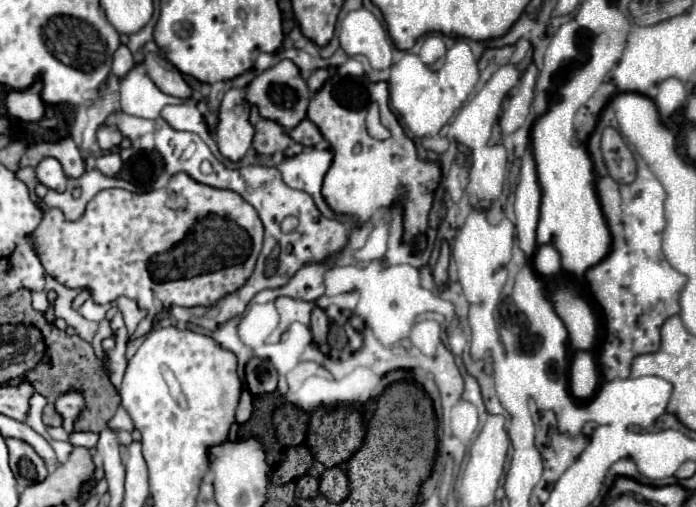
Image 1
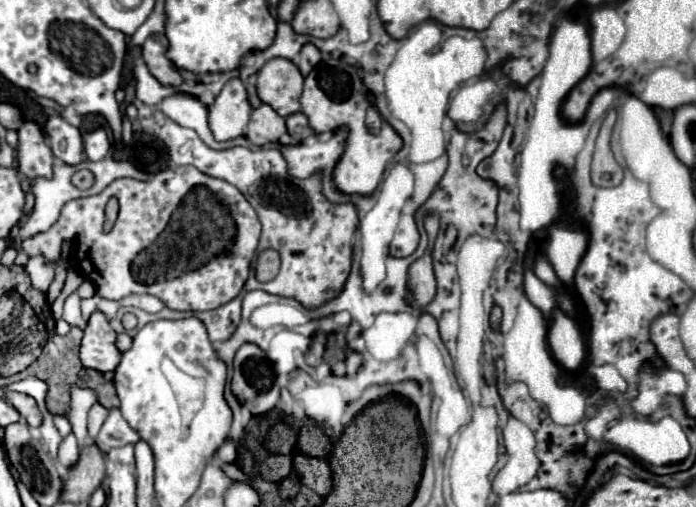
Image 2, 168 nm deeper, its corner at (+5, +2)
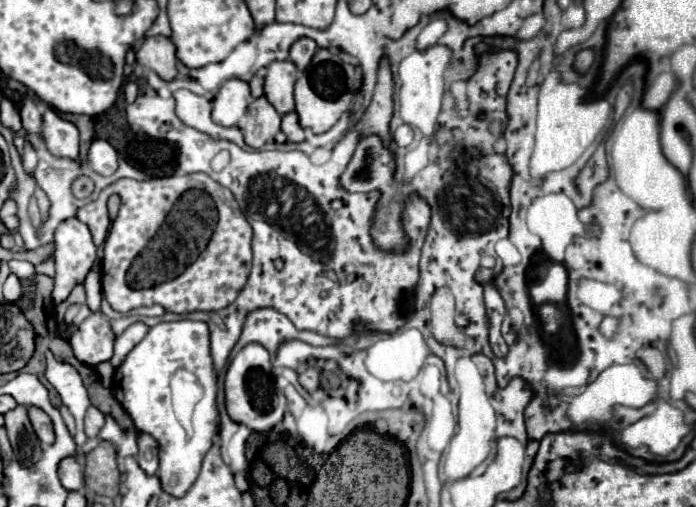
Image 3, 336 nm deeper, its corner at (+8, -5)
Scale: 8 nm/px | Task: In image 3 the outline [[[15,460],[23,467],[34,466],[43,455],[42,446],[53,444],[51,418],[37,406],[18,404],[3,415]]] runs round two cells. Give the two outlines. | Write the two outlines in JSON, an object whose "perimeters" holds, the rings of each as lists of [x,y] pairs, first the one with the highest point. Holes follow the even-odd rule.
{"perimeters":[[[[18,404],[3,415],[5,429],[8,432],[15,460],[23,467],[34,466],[43,455],[42,443],[39,441],[28,418],[27,404]]],[[[27,405],[27,414],[42,446],[53,444],[55,432],[51,418],[48,417],[48,414],[43,412],[41,408],[32,405]]]]}

